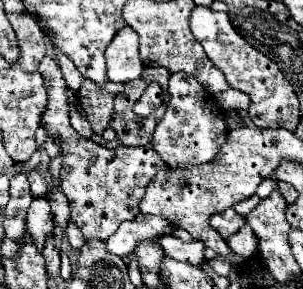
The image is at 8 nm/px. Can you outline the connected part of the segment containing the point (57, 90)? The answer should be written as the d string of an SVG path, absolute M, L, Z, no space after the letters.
M50 57L40 61L40 73L44 77L44 85L48 89L48 107L42 115L42 125L46 127L48 135L60 135L62 143L62 171L60 171L60 185L68 197L72 221L80 227L86 241L98 239L106 241L122 221L136 221L140 215L138 203L150 181L156 177L158 171L168 171L168 165L154 153L150 147L126 147L118 145L116 149L106 149L90 139L80 137L68 119L68 101L64 95L64 77L58 69L58 63Z

